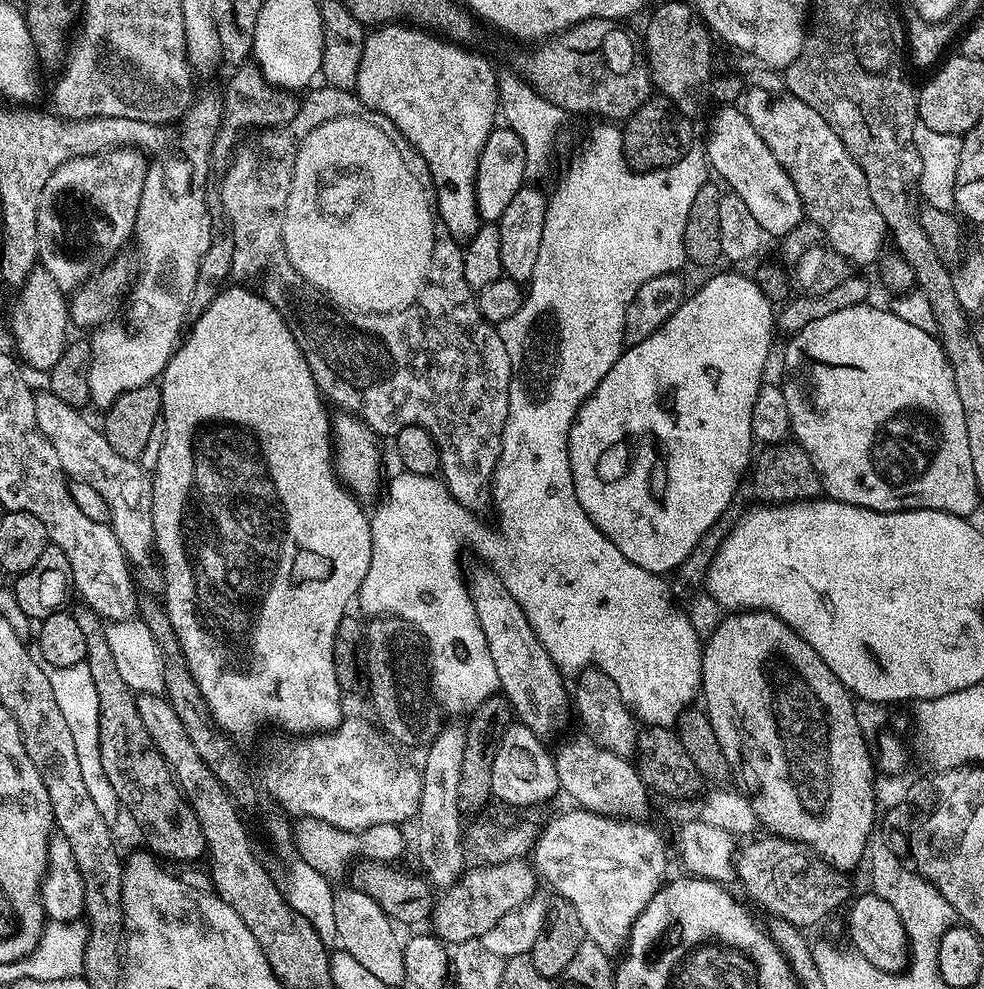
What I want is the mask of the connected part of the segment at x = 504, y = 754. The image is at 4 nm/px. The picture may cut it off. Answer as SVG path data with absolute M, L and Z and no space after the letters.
M513 722L505 728L492 771L492 794L497 801L500 799L512 808L532 808L558 796L560 783L556 762L550 748L548 752L544 744L547 743L525 724Z

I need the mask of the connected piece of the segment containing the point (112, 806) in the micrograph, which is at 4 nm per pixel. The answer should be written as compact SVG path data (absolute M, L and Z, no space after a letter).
M85 662L65 668L45 667L44 673L46 678L50 678L54 699L62 709L66 723L70 725L70 735L74 738L74 746L78 750L78 767L82 770L86 791L90 793L94 806L98 806L98 814L102 814L109 822L115 821L116 811L119 813L122 805L114 794L114 786L110 786L110 778L106 778L106 770L102 770L98 690L94 690L94 678L90 676L90 666Z

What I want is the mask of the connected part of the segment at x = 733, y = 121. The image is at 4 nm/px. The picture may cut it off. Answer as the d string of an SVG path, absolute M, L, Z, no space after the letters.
M721 105L715 110L706 128L706 146L704 145L709 167L715 175L717 173L721 177L718 178L726 186L728 184L731 187L729 189L733 195L745 202L765 235L782 238L805 219L804 207L794 182L790 181L785 168L759 137L741 107Z

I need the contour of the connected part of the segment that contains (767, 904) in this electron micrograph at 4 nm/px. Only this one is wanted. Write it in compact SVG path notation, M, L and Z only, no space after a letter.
M764 834L761 840L756 839L739 845L734 856L734 876L740 879L749 898L761 904L766 911L773 912L776 920L809 930L819 920L826 919L831 912L838 911L840 907L843 909L849 903L853 895L849 873L830 867L807 844L795 844L792 840L771 834Z

